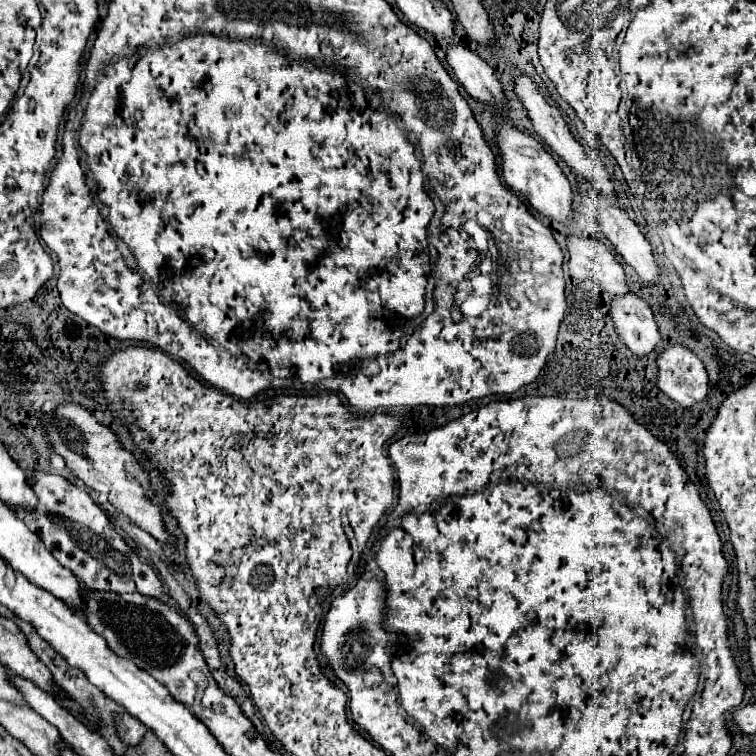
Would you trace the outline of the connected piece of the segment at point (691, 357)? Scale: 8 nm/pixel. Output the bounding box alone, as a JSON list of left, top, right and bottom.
[658,344,708,408]

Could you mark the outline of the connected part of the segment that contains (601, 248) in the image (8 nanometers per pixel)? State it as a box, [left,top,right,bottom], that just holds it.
[566,234,630,296]

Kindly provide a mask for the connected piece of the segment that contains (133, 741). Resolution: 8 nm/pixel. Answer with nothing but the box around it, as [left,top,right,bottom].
[116,714,146,746]

